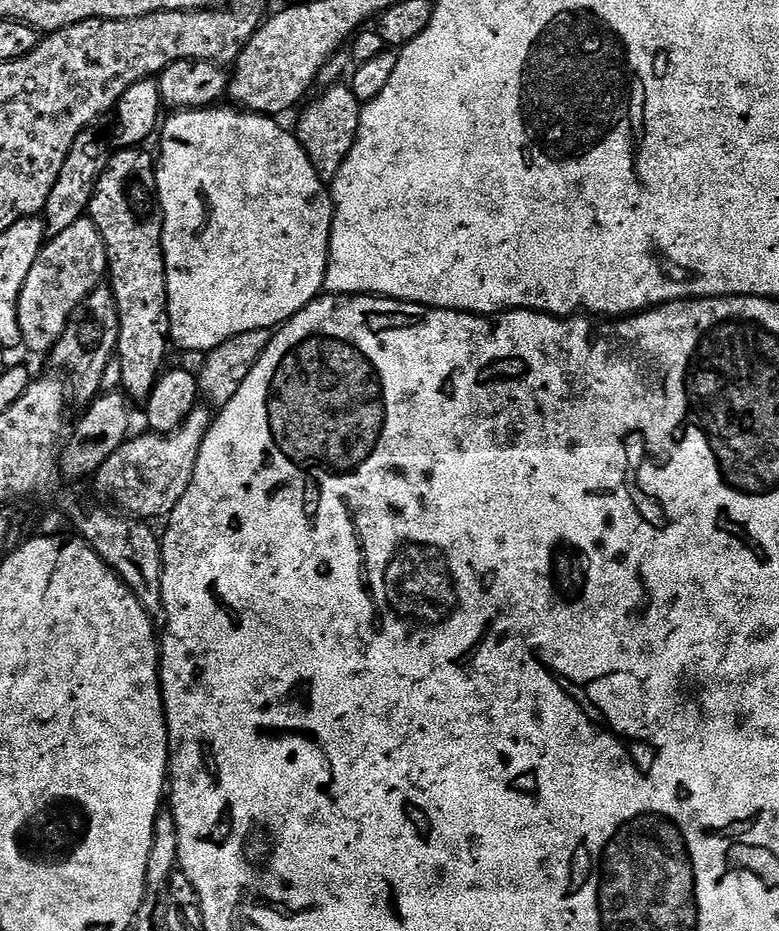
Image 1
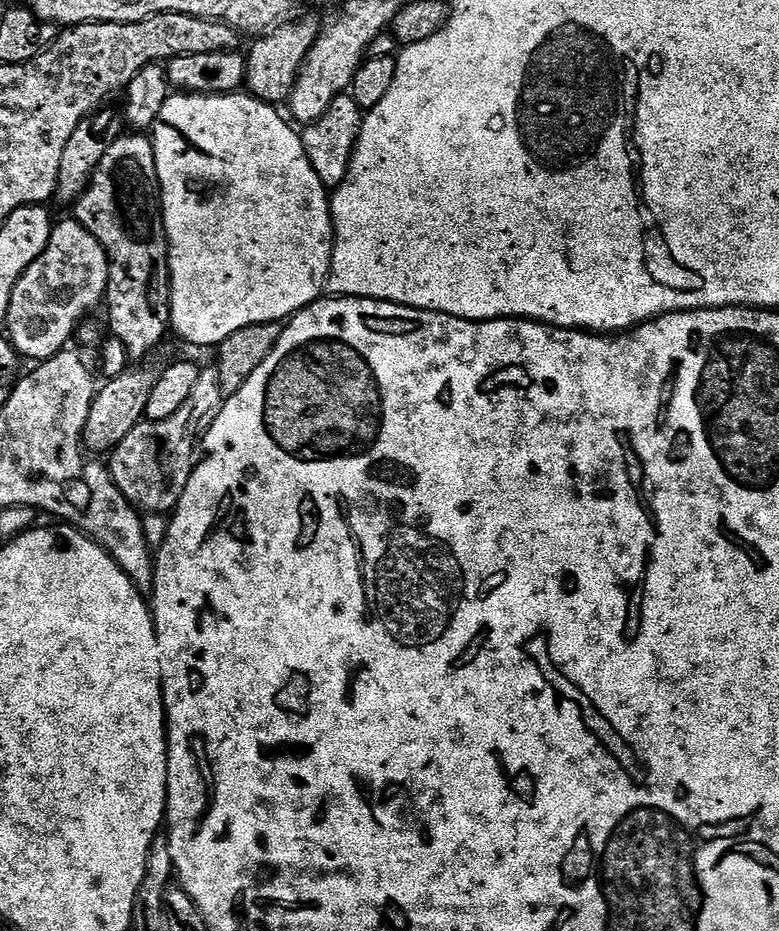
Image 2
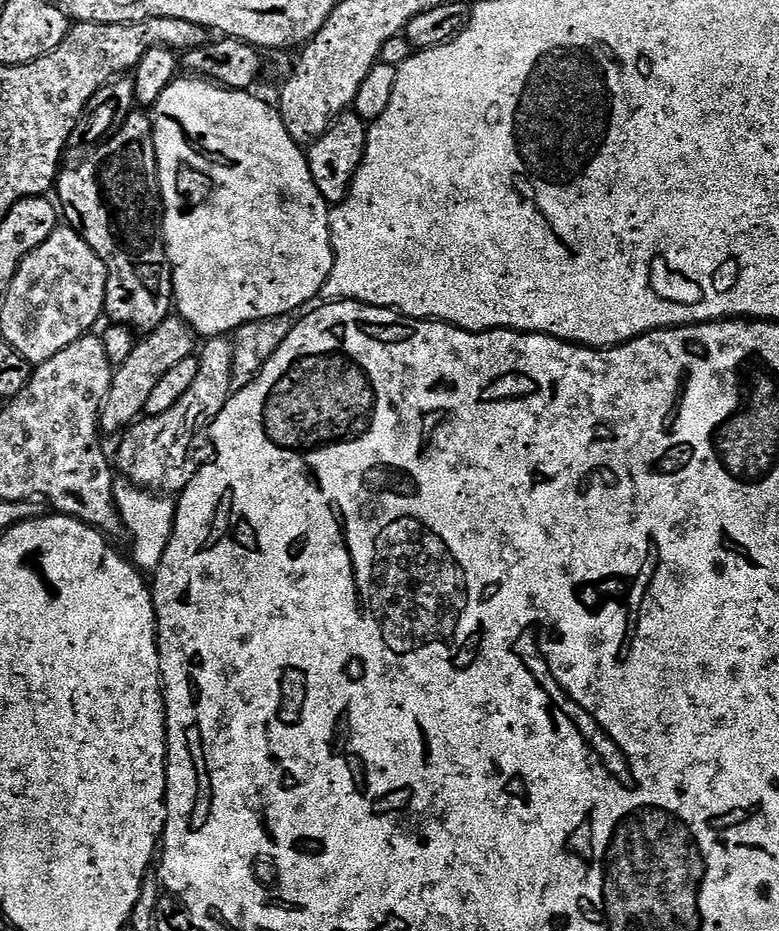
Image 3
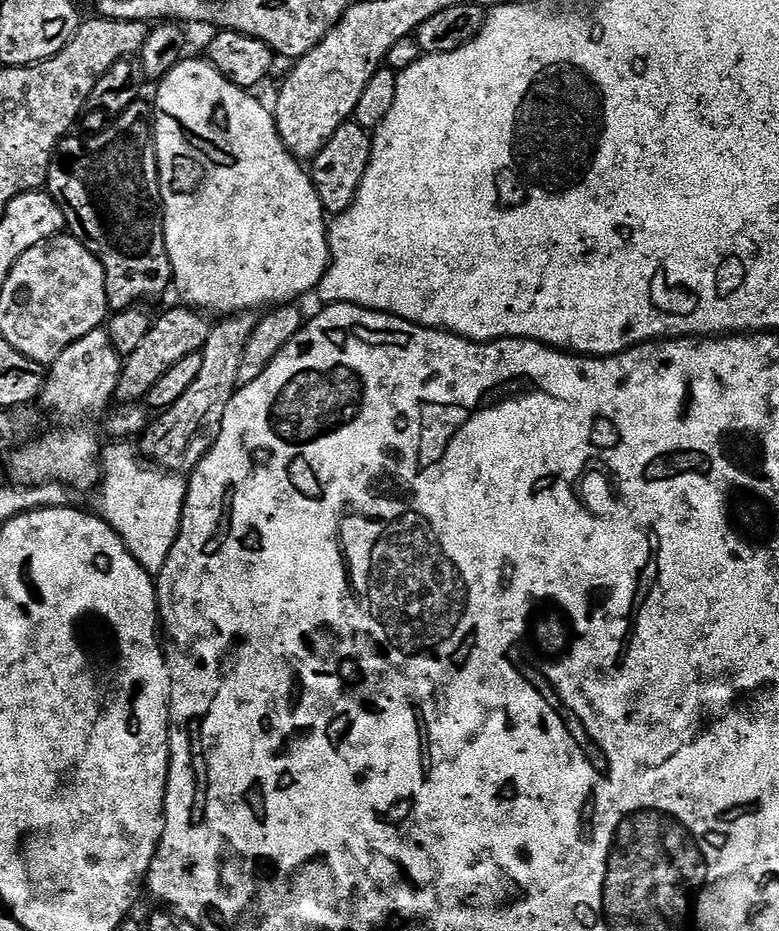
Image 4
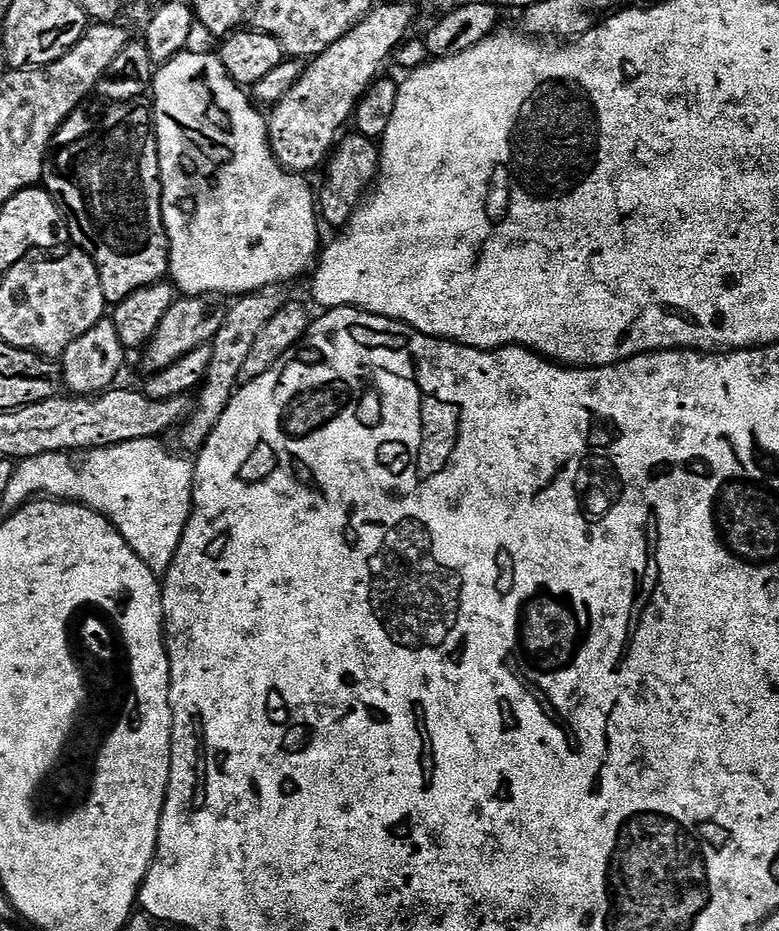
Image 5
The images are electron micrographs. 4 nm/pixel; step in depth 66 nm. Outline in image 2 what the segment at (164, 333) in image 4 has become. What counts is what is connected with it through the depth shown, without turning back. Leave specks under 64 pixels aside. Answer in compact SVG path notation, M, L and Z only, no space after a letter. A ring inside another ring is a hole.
M140 362L130 366L118 378L104 380L97 387L96 397L90 408L90 418L86 418L86 430L84 431L84 447L89 453L111 454L116 447L138 426L146 417L146 402L150 402L150 393L158 382L162 368L153 362Z

